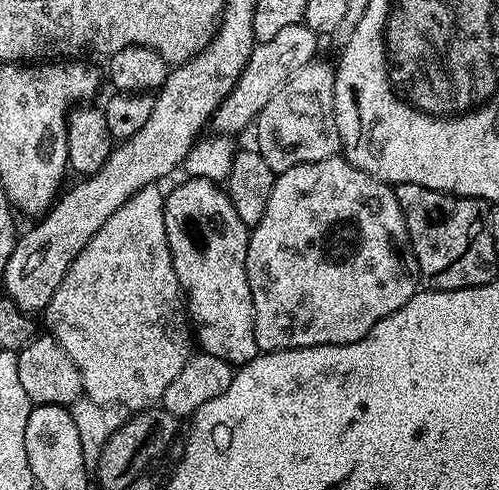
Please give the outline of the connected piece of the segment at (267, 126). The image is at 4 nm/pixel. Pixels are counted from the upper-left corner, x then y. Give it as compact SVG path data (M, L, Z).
M321 61L308 63L296 69L296 73L268 97L256 120L256 150L274 172L281 173L301 163L333 159L339 154L342 139L334 116L334 73L331 64L329 67Z

